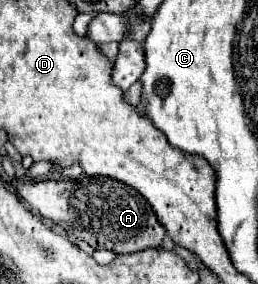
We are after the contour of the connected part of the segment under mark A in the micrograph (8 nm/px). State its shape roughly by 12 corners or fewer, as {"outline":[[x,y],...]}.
{"outline":[[17,181],[45,219],[115,255],[161,247],[155,211],[125,183]]}

